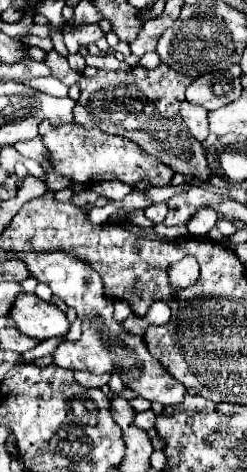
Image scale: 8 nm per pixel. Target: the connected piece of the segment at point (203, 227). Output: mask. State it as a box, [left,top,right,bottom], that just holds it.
[187,208,219,234]

